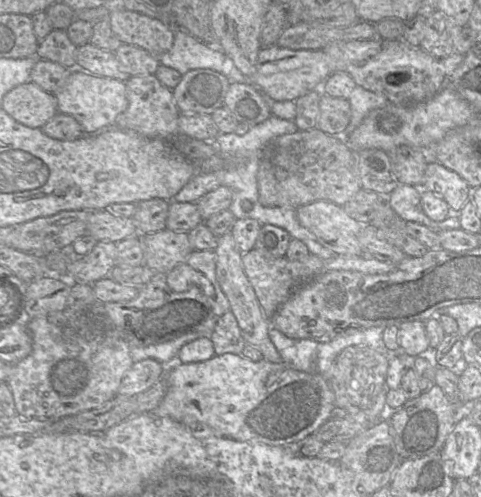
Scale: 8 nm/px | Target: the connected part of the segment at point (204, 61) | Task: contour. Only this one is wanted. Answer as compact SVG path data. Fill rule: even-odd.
M175 29L172 47L159 57L162 65L177 70L181 75L190 70L208 68L223 73L226 54L217 46L207 46L186 30Z

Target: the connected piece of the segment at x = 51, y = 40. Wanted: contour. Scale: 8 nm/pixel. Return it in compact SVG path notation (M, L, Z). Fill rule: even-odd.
M52 30L43 40L40 41L36 56L43 60L50 60L68 69L76 67L76 50L68 38L65 30Z

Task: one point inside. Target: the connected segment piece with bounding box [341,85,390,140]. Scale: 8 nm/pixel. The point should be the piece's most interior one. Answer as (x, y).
(362, 101)

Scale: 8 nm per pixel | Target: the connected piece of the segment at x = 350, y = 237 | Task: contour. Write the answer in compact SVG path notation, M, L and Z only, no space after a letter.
M318 200L297 208L296 214L301 226L309 230L322 246L333 251L336 255L363 255L359 243L359 233L363 225L370 224L359 223L342 206L329 201Z

